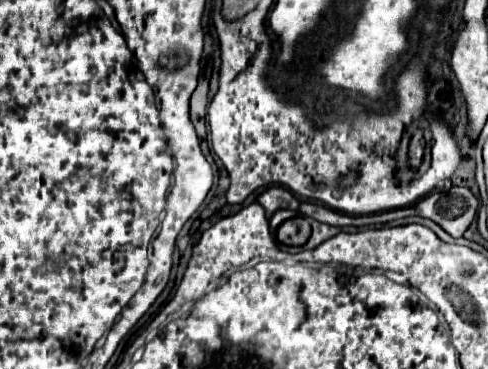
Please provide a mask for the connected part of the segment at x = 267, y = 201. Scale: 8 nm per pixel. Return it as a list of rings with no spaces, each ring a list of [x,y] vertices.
[[[281,186],[267,188],[263,194],[259,194],[257,202],[265,208],[267,218],[271,218],[273,212],[281,210],[281,208],[291,208],[291,210],[299,208],[299,200],[287,188],[281,188]]]

